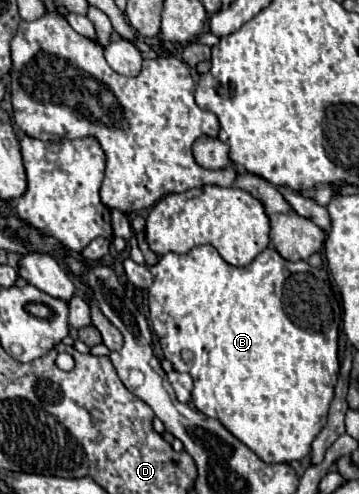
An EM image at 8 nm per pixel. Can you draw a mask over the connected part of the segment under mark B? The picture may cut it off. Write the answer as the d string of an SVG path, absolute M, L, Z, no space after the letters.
M194 246L186 254L164 254L158 256L156 264L146 264L148 270L154 276L154 284L148 288L148 306L150 306L150 320L152 320L152 330L160 342L160 348L164 352L164 358L172 362L174 370L180 372L180 367L190 367L188 374L194 380L194 390L192 390L192 400L194 406L214 418L220 420L238 440L242 440L252 452L256 452L264 462L268 464L278 464L278 462L294 462L302 460L304 456L310 454L312 440L318 436L318 432L326 426L326 416L330 402L334 398L334 384L338 376L338 326L342 320L340 306L334 298L330 278L326 270L312 268L308 262L288 262L284 260L274 248L266 248L262 254L258 254L252 264L248 266L232 266L224 262L214 246Z

